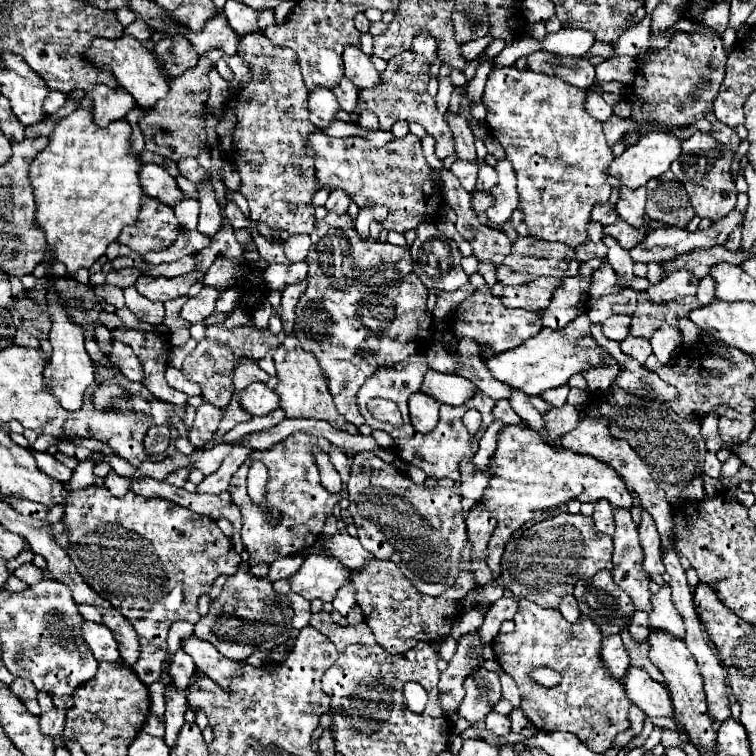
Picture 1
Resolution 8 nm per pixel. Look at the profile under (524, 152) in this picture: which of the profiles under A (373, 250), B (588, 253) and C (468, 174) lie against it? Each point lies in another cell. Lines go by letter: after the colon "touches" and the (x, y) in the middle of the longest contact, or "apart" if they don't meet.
A: apart
B: touches (580, 244)
C: apart

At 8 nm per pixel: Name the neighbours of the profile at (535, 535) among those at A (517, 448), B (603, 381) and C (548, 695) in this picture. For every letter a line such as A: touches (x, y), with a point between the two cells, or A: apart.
A: touches (502, 556)
B: apart
C: touches (537, 604)

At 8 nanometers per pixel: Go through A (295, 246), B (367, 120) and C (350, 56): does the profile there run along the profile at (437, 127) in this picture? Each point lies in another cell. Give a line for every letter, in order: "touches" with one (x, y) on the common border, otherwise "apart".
A: apart
B: touches (374, 113)
C: touches (374, 86)

